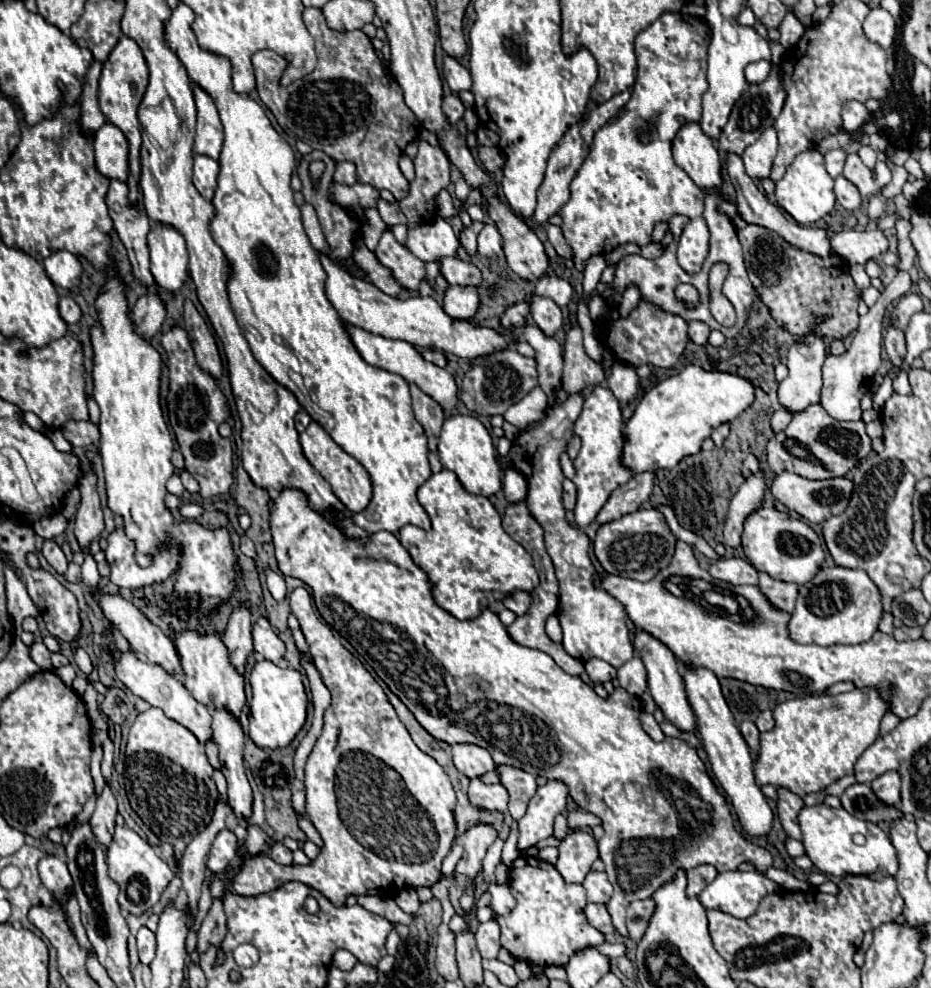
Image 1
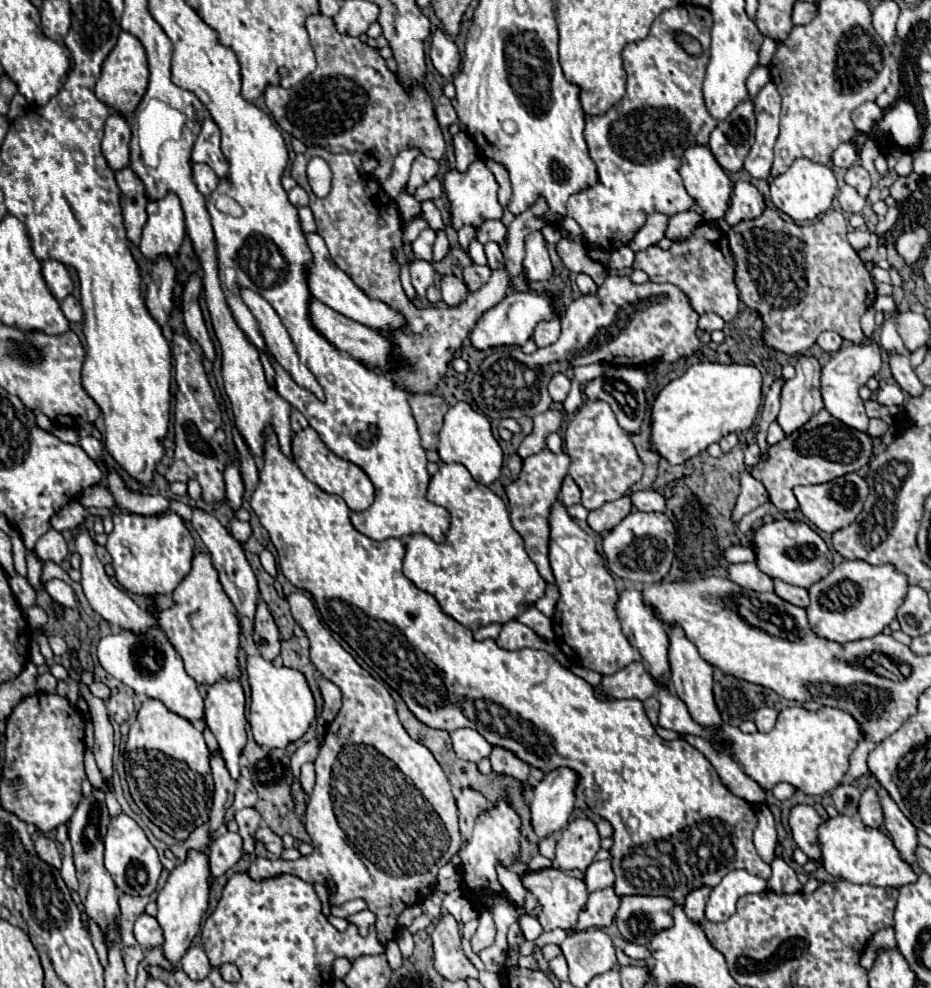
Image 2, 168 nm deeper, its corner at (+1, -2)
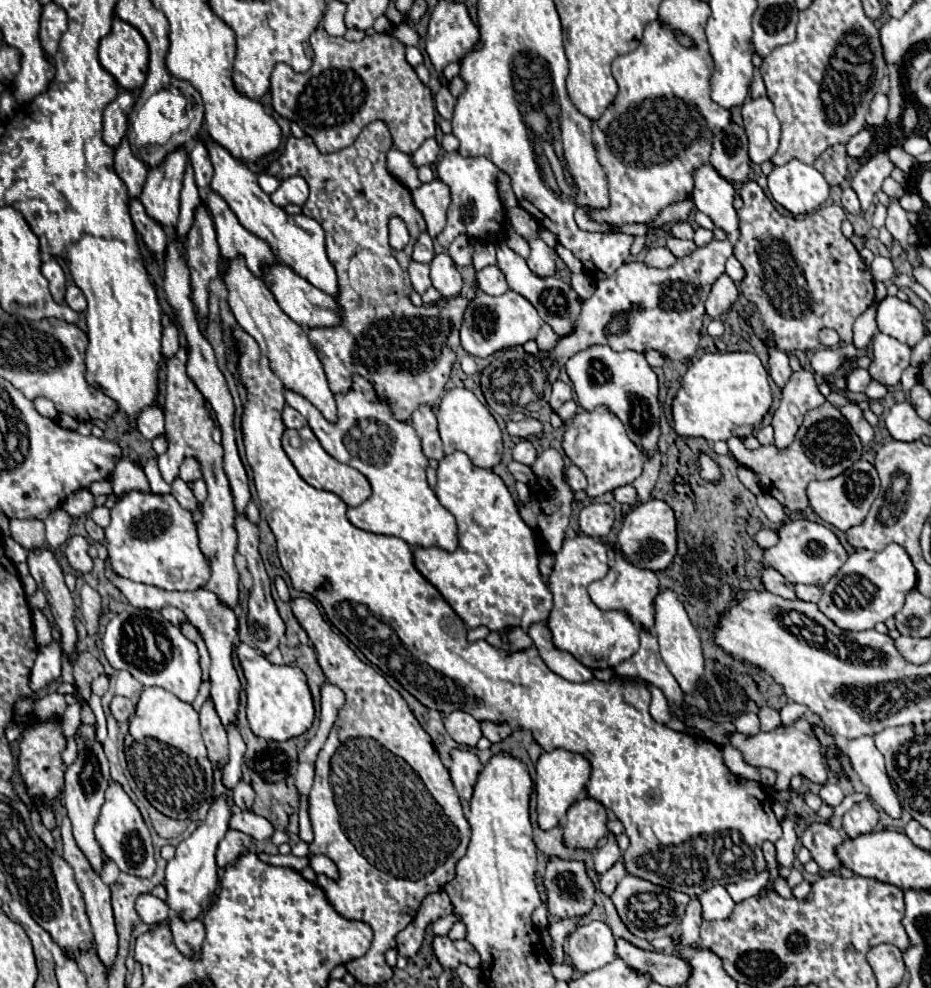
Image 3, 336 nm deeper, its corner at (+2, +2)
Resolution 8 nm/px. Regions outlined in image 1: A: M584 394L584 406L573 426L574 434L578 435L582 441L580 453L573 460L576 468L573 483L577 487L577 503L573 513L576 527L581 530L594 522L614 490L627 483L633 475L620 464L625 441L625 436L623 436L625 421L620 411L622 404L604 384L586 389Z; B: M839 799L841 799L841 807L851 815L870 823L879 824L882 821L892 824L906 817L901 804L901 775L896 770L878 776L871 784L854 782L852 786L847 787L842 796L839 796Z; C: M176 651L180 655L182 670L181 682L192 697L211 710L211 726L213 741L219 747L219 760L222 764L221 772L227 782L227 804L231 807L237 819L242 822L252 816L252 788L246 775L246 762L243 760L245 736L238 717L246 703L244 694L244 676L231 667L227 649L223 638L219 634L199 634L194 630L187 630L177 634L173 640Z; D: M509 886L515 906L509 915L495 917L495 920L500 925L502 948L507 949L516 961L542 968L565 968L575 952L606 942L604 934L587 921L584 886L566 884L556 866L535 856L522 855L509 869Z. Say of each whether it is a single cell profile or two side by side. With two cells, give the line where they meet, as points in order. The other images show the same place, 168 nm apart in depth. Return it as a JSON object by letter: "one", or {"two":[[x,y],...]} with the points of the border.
{"A":"one","B":{"two":[[871,784],[871,790],[881,800],[901,807]]},"C":{"two":[[212,711],[214,709],[224,709],[237,719]]},"D":"one"}

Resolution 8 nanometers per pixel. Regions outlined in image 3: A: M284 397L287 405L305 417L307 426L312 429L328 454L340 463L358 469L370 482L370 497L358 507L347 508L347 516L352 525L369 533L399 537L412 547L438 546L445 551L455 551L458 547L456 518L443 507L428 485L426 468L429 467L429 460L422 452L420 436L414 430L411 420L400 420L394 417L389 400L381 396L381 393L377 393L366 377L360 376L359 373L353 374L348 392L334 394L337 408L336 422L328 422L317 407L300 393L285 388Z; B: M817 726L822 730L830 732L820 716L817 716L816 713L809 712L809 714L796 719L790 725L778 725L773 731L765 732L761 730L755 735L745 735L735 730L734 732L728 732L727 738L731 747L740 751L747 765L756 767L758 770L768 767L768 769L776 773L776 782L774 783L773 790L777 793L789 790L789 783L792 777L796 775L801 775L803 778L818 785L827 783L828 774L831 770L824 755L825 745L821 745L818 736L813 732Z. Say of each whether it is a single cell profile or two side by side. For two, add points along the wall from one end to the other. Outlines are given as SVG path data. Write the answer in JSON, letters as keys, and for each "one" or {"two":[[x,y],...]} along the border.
{"A":"one","B":"one"}

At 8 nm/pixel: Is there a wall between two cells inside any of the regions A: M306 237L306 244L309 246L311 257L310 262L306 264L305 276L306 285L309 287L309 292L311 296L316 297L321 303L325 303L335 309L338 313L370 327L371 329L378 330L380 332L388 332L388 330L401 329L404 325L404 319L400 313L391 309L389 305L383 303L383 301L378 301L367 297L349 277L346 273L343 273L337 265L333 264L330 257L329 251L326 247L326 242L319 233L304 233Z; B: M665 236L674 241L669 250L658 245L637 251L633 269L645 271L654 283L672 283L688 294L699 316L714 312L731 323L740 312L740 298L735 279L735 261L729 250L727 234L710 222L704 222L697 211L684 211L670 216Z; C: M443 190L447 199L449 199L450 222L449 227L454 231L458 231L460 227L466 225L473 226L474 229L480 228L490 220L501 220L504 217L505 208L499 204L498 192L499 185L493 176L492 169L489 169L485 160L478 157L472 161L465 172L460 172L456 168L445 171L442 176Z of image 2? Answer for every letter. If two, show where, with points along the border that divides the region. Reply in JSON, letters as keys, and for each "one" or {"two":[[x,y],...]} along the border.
{"A":"one","B":{"two":[[703,222],[684,239],[674,242]]},"C":"one"}

